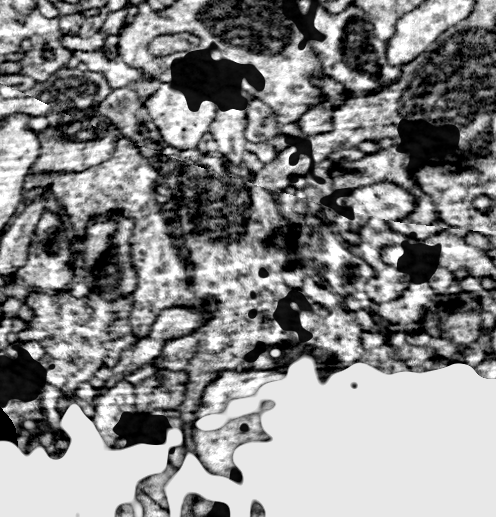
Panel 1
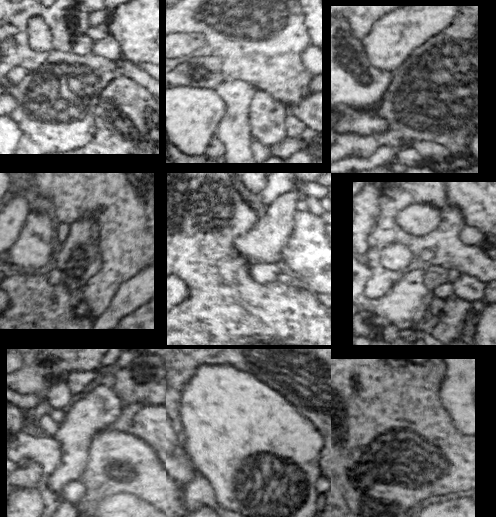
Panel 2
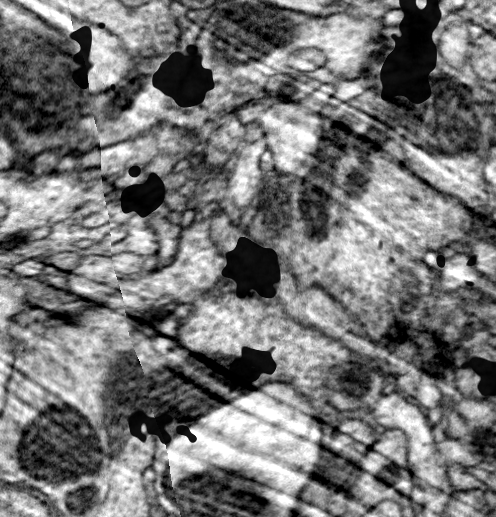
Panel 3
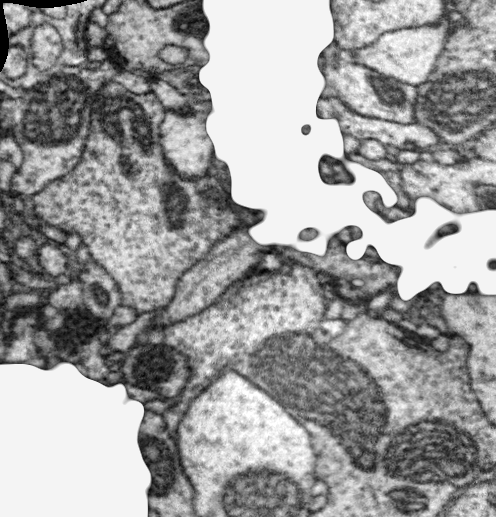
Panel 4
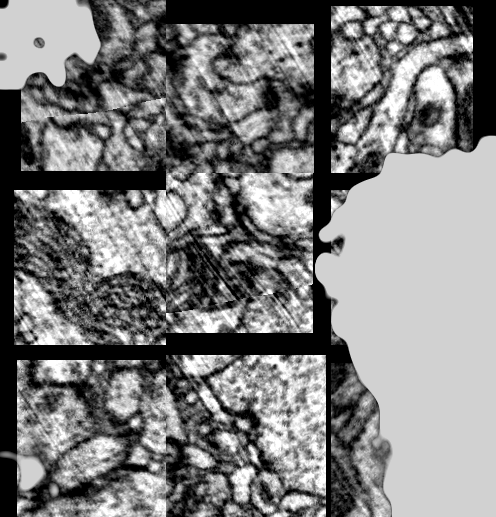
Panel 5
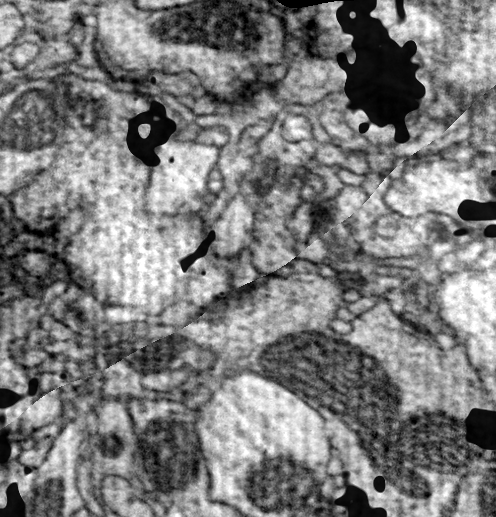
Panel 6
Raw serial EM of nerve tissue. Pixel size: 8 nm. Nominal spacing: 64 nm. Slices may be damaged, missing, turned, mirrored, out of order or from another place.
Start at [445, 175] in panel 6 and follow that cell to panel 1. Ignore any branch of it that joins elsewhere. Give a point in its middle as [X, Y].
[452, 186]

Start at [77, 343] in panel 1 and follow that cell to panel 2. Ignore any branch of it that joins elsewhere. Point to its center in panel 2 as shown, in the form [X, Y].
[39, 321]

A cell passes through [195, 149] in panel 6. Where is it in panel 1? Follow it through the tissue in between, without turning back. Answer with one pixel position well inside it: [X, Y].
[183, 114]

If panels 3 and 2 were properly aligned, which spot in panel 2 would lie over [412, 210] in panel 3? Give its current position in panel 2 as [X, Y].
[83, 181]

